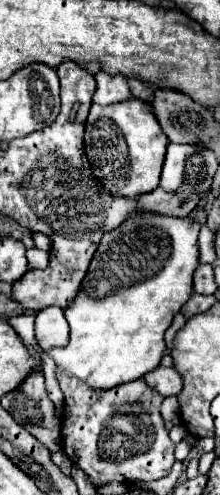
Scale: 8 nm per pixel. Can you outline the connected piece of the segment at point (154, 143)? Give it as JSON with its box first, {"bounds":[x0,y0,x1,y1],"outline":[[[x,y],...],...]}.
{"bounds":[84,98,168,198],"outline":[[[130,98],[120,104],[100,106],[92,104],[86,120],[84,150],[90,160],[92,174],[98,178],[104,190],[114,198],[138,198],[158,188],[160,172],[166,156],[168,138],[156,124],[152,108],[138,98]]]}

